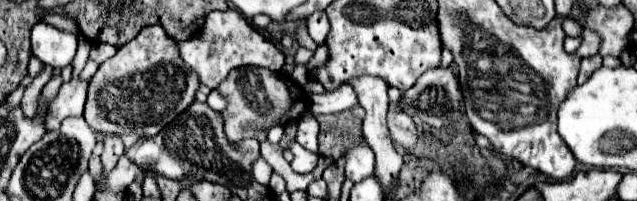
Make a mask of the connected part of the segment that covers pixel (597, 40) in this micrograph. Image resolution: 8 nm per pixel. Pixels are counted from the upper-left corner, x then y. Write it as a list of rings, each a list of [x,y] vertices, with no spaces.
[[[583,27],[581,31],[581,47],[577,49],[577,53],[581,57],[589,57],[589,55],[595,55],[599,51],[599,45],[601,45],[601,37],[589,29],[589,27]]]

